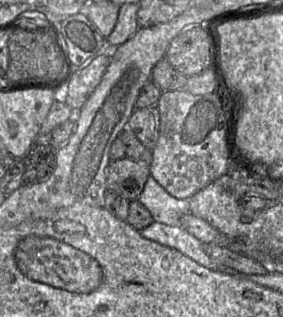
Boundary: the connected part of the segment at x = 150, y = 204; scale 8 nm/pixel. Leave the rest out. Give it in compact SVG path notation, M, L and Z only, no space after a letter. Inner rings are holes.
M150 174L138 200L149 210L155 222L180 226L183 215L190 213L190 200L171 196Z

